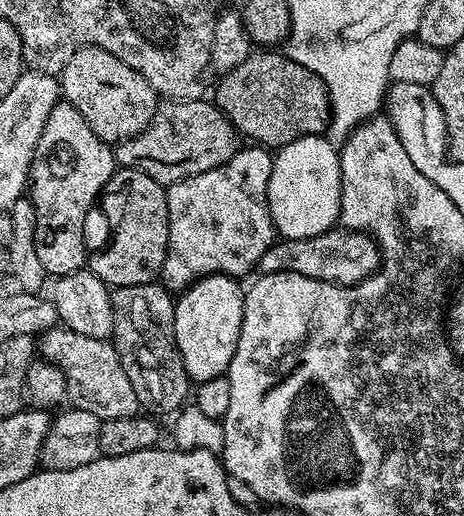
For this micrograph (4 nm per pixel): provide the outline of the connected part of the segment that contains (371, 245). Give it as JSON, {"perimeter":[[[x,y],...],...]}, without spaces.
{"perimeter":[[[334,227],[328,233],[315,235],[308,239],[284,239],[274,240],[267,251],[259,259],[256,267],[258,274],[266,273],[294,273],[295,275],[307,275],[311,281],[326,281],[335,287],[356,287],[361,281],[366,281],[372,273],[377,272],[381,265],[381,250],[378,242],[368,233],[356,233],[348,227]]]}

